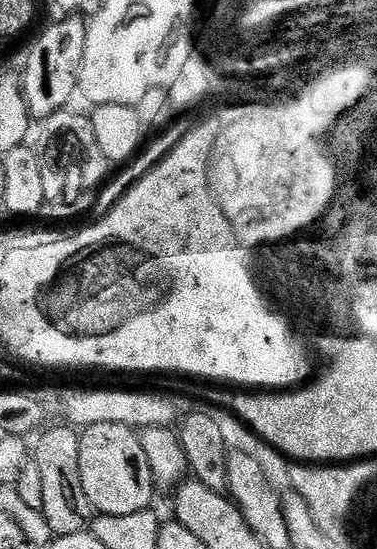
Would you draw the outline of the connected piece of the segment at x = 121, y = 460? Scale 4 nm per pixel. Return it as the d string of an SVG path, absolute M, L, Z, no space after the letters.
M112 423L93 425L80 434L79 440L81 441L81 489L85 489L85 497L89 497L92 508L98 514L128 515L141 513L152 506L151 498L157 494L157 486L139 436L132 428Z

